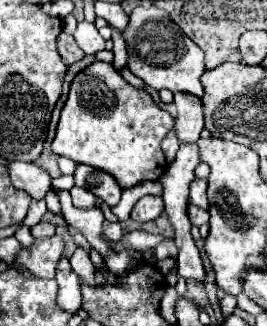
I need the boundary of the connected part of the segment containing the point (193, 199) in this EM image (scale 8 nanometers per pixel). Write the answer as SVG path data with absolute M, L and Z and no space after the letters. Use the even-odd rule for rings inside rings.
M194 179L190 185L190 203L202 209L208 209L208 199L206 199L206 181L204 179Z

